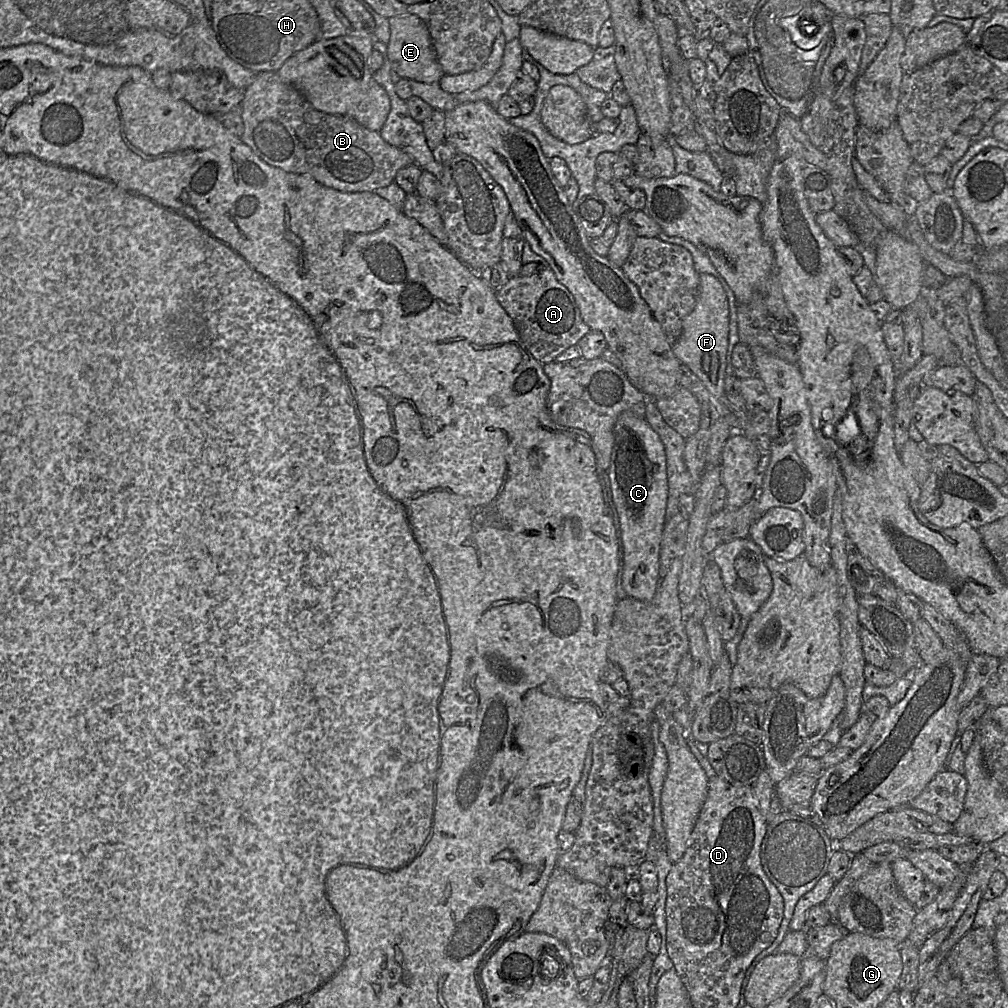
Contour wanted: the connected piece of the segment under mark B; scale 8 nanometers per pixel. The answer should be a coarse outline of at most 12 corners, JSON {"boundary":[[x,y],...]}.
{"boundary":[[276,72],[244,90],[240,139],[267,164],[373,192],[414,163]]}

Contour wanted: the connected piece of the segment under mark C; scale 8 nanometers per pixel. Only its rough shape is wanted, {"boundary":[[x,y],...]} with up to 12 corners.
{"boundary":[[619,415],[605,486],[620,521],[622,587],[650,602],[668,479],[646,419]]}

